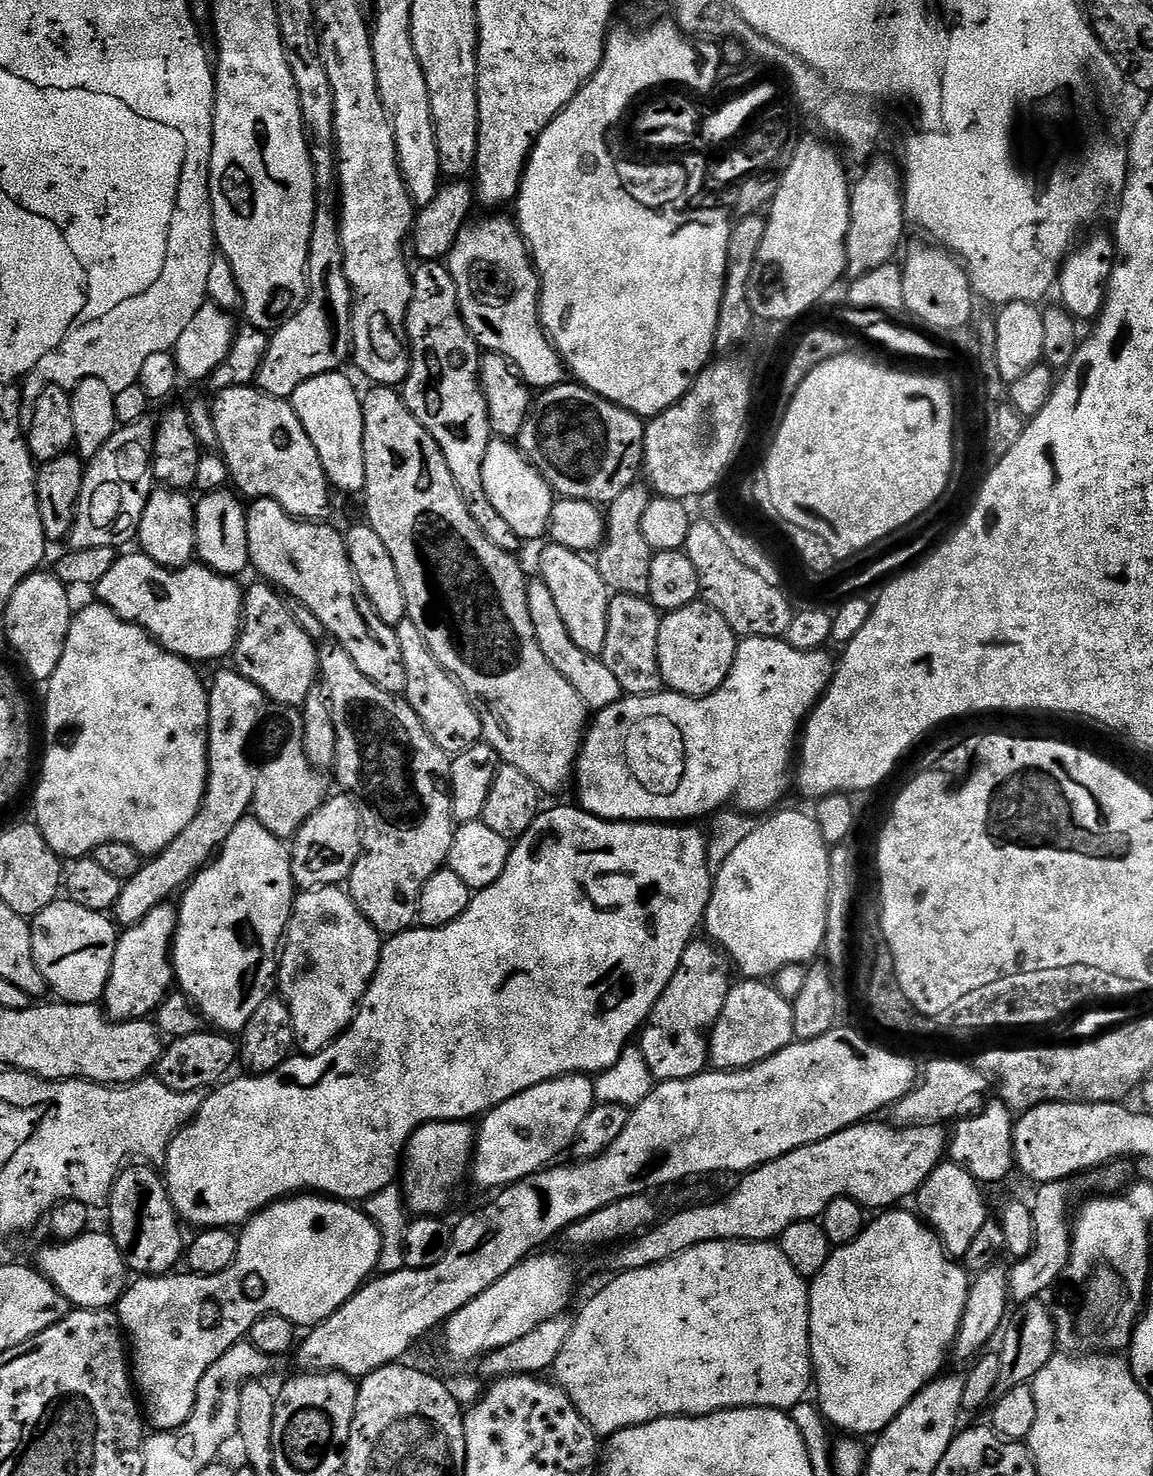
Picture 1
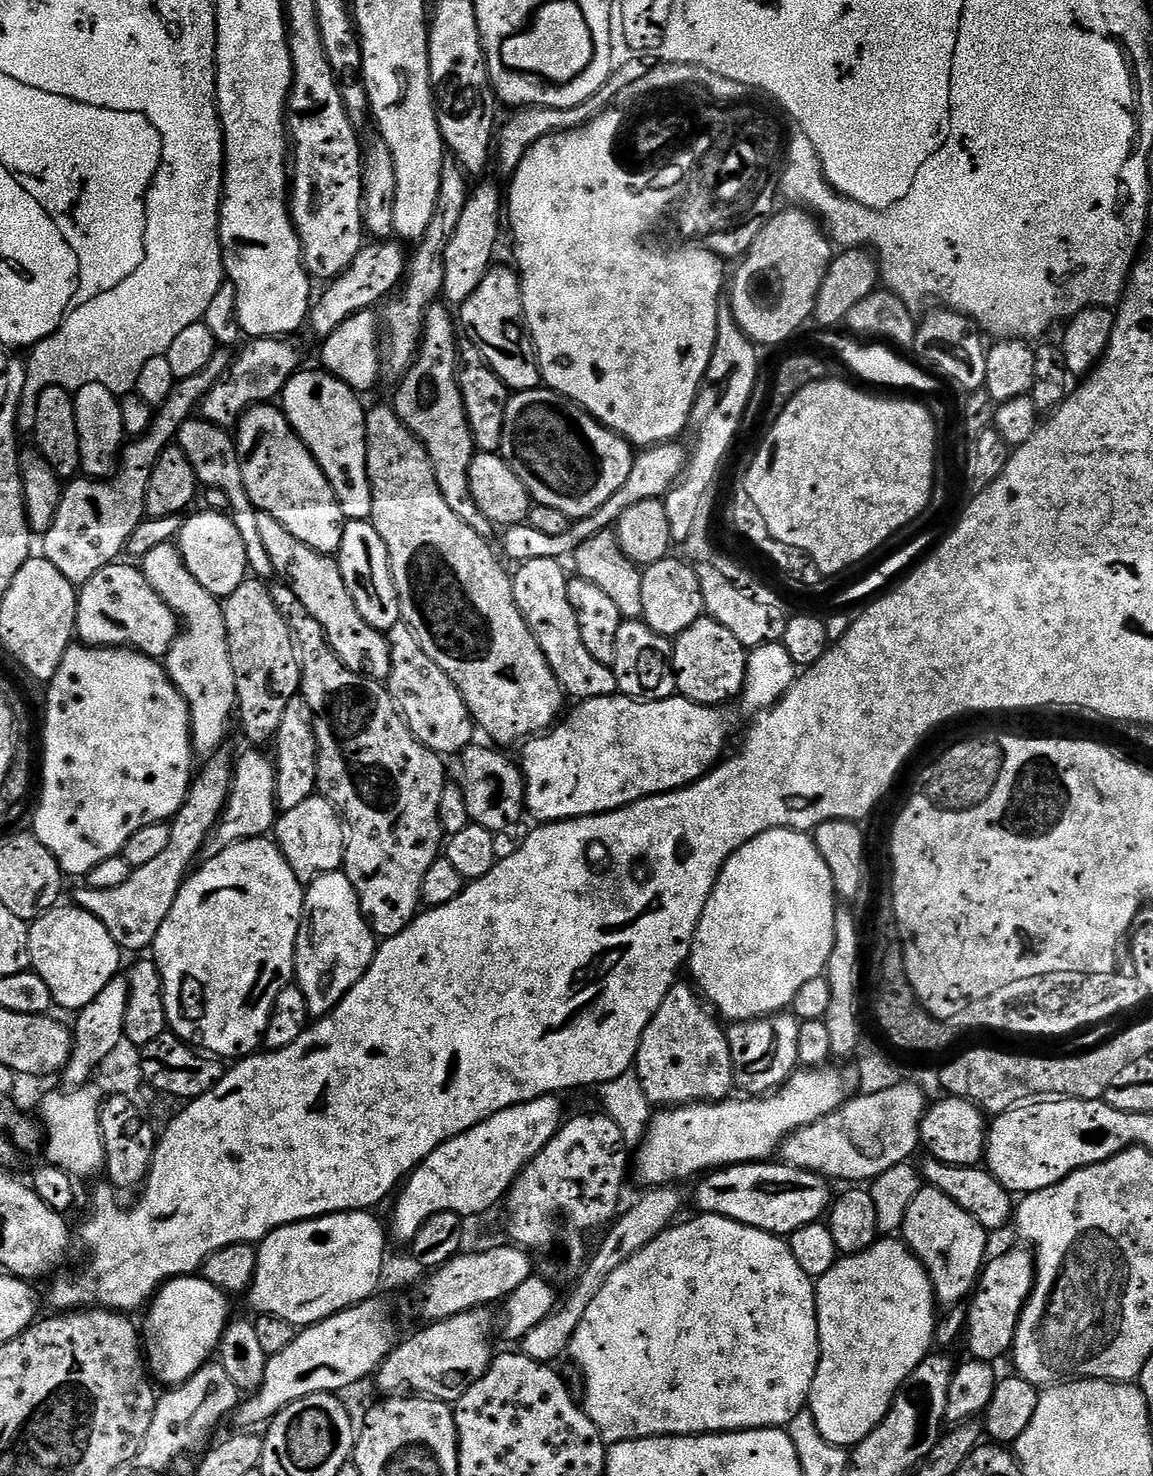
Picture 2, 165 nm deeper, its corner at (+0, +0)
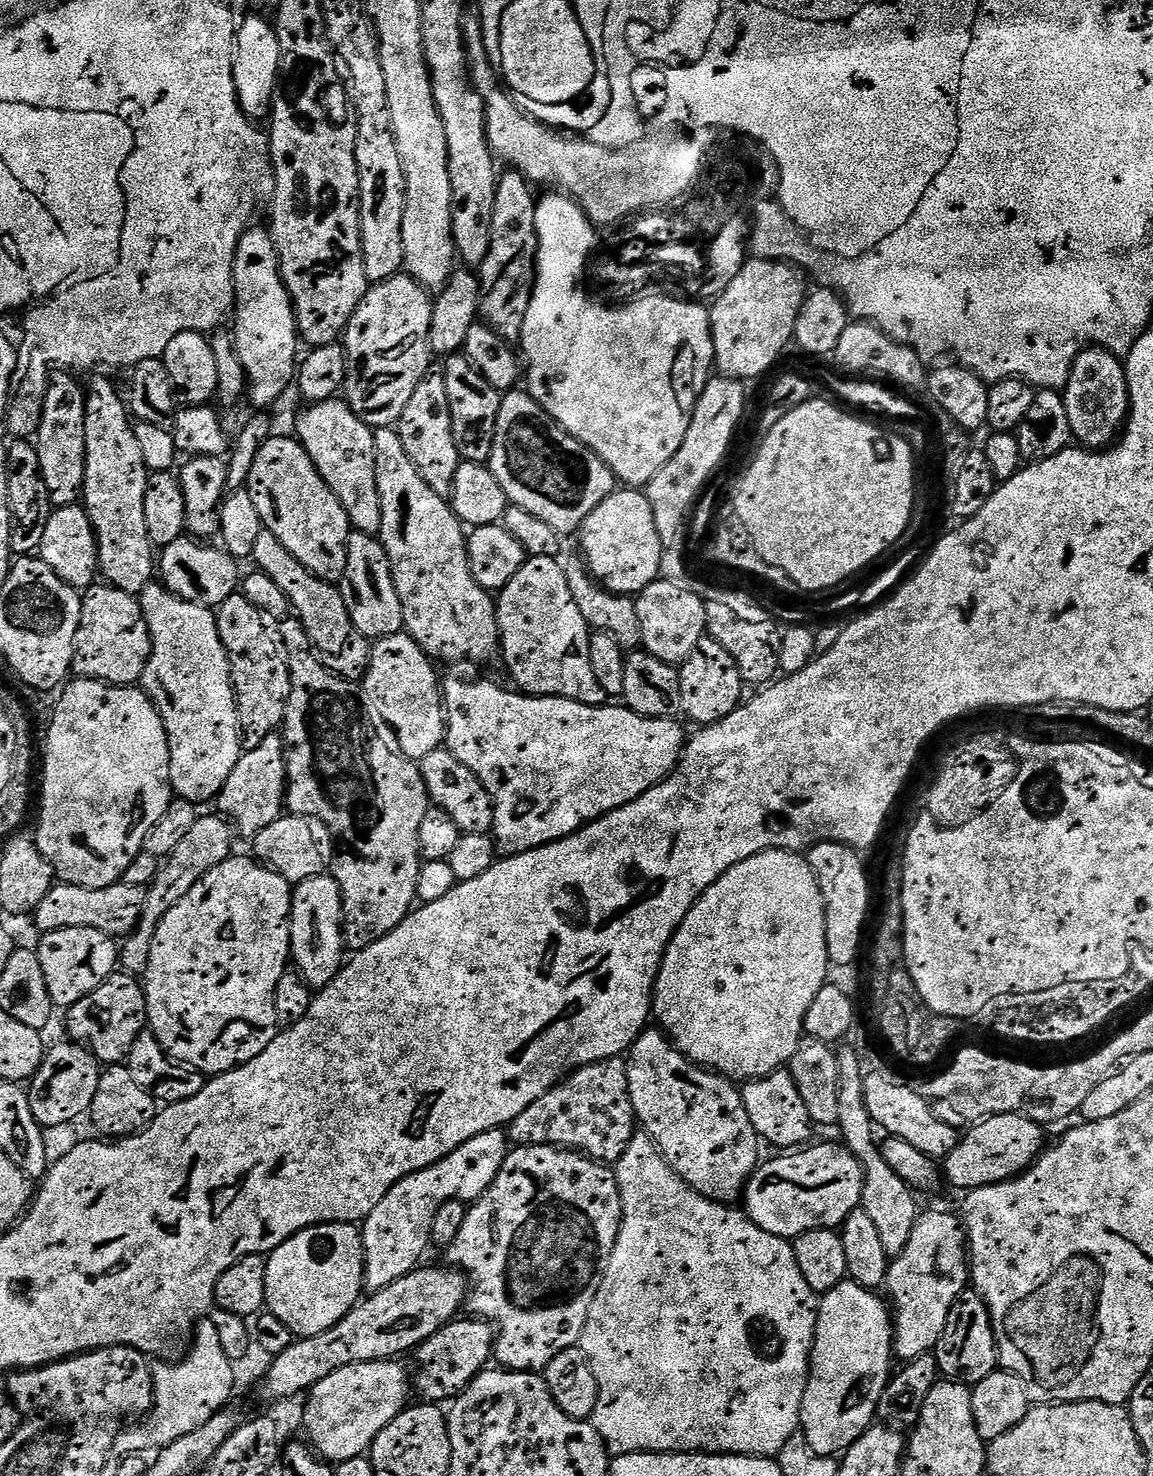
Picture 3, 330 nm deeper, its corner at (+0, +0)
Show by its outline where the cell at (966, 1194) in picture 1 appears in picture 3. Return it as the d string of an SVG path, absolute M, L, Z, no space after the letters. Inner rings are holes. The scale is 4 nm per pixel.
M924 1212L916 1218L910 1242L900 1256L895 1257L888 1266L886 1289L892 1295L890 1308L894 1313L894 1356L897 1361L907 1362L919 1356L929 1355L946 1330L946 1318L954 1302L970 1284L970 1253L968 1234L961 1217L952 1212Z

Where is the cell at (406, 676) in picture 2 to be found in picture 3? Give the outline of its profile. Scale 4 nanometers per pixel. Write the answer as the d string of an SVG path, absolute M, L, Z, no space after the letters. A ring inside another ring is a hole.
M403 631L390 634L371 645L368 669L362 681L363 703L367 707L369 704L392 727L396 735L395 747L417 762L442 747L448 731L442 676L436 673L435 667L437 665L432 657L422 650L422 646L418 646L413 636Z

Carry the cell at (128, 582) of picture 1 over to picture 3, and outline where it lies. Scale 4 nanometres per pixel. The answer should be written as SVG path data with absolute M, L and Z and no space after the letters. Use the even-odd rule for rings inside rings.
M107 582L97 583L83 593L82 618L72 659L72 672L77 677L132 686L143 677L151 653L150 630L135 595L124 593Z

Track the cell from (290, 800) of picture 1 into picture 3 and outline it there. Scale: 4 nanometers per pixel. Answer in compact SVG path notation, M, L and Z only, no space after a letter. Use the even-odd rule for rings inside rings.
M219 814L197 815L194 827L184 835L180 845L163 861L152 883L147 886L140 921L133 932L123 937L119 945L118 964L124 972L132 973L137 978L143 977L150 962L152 939L162 918L166 918L166 914L170 914L170 910L178 906L178 902L182 902L182 898L186 898L186 894L190 894L194 886L198 886L200 879L210 870L214 870L214 866L218 866L233 855L232 836L234 837L233 825L225 817Z

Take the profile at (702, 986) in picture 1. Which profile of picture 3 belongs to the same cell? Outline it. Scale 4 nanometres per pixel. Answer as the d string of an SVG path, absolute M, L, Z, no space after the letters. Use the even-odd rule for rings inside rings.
M649 1026L640 1033L640 1037L632 1044L626 1053L628 1066L628 1081L630 1082L630 1102L636 1111L636 1119L639 1127L648 1133L649 1138L656 1144L656 1149L664 1155L664 1161L680 1175L680 1179L696 1192L701 1192L708 1200L714 1200L717 1204L735 1205L743 1197L744 1188L748 1180L755 1174L761 1163L760 1148L762 1141L759 1134L754 1130L750 1122L750 1114L746 1114L743 1091L729 1077L722 1076L706 1068L701 1068L694 1060L689 1060L659 1027Z

